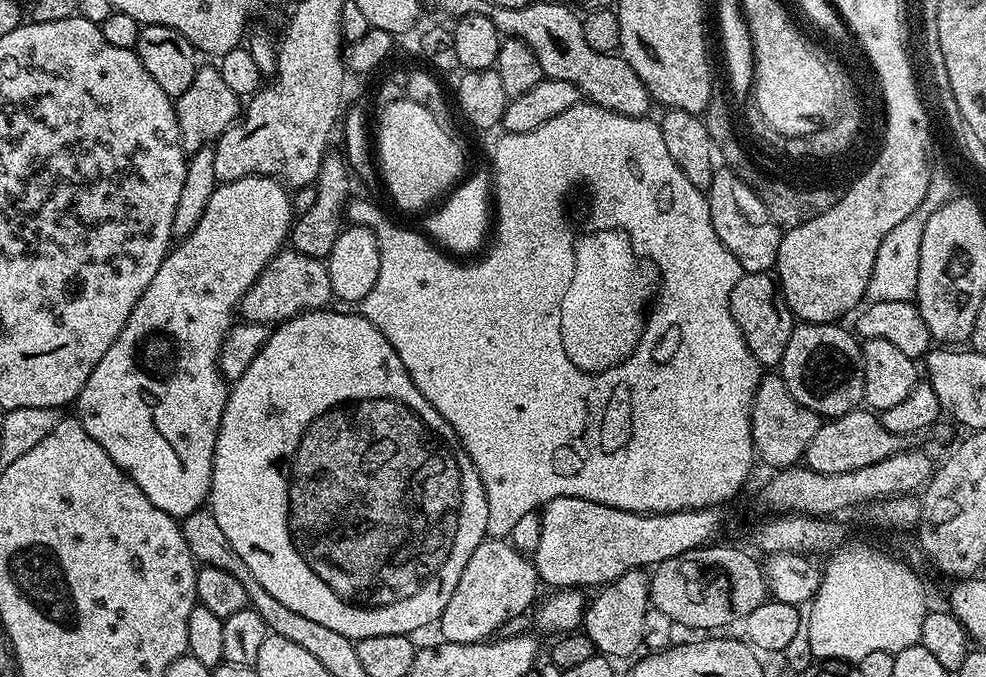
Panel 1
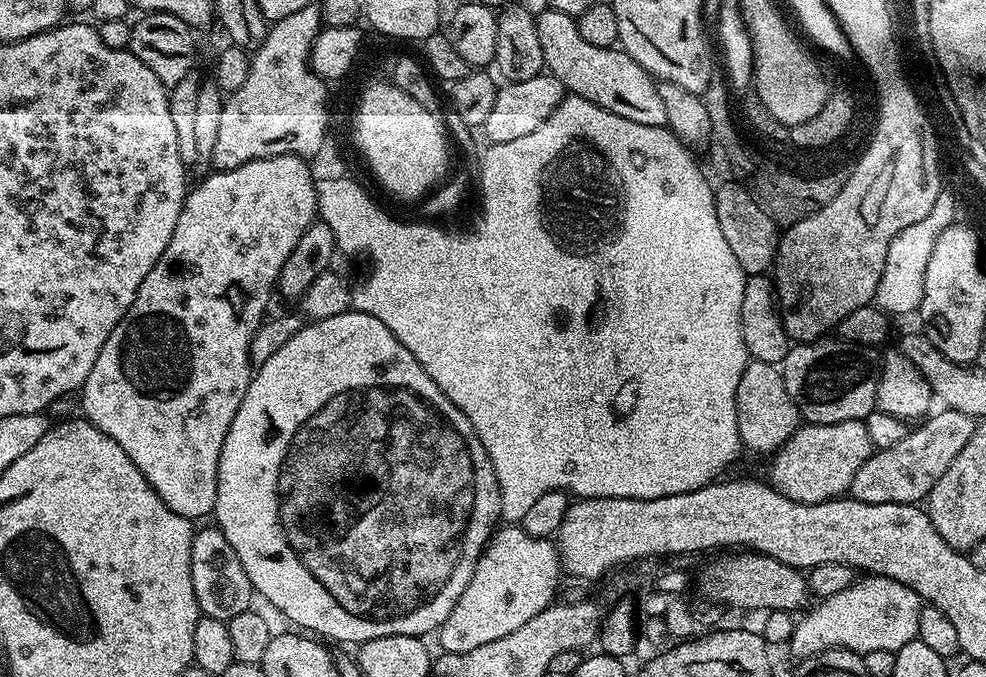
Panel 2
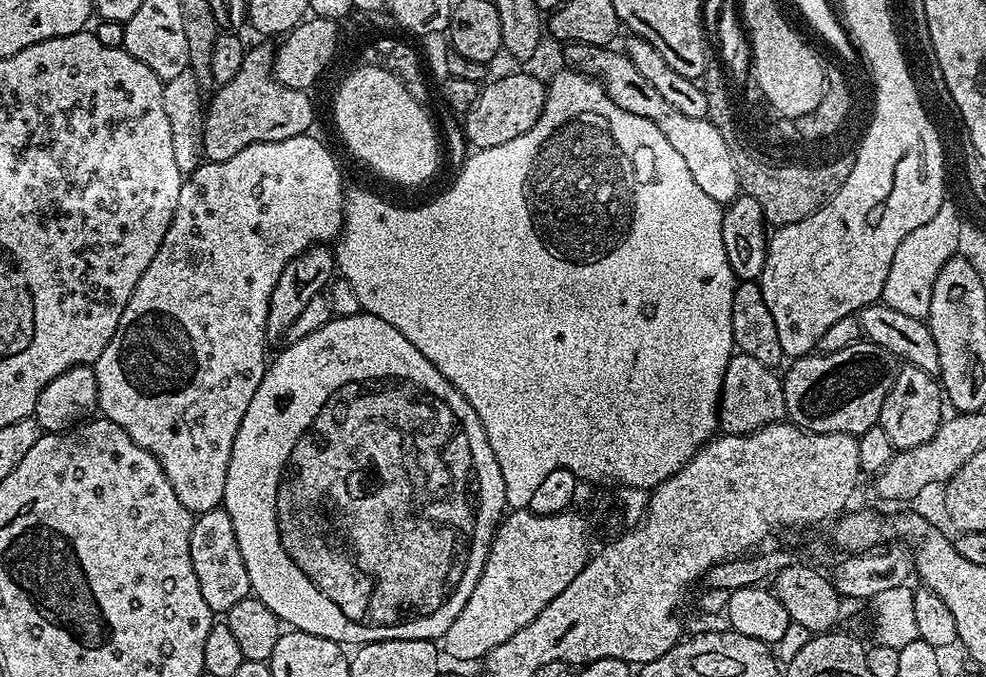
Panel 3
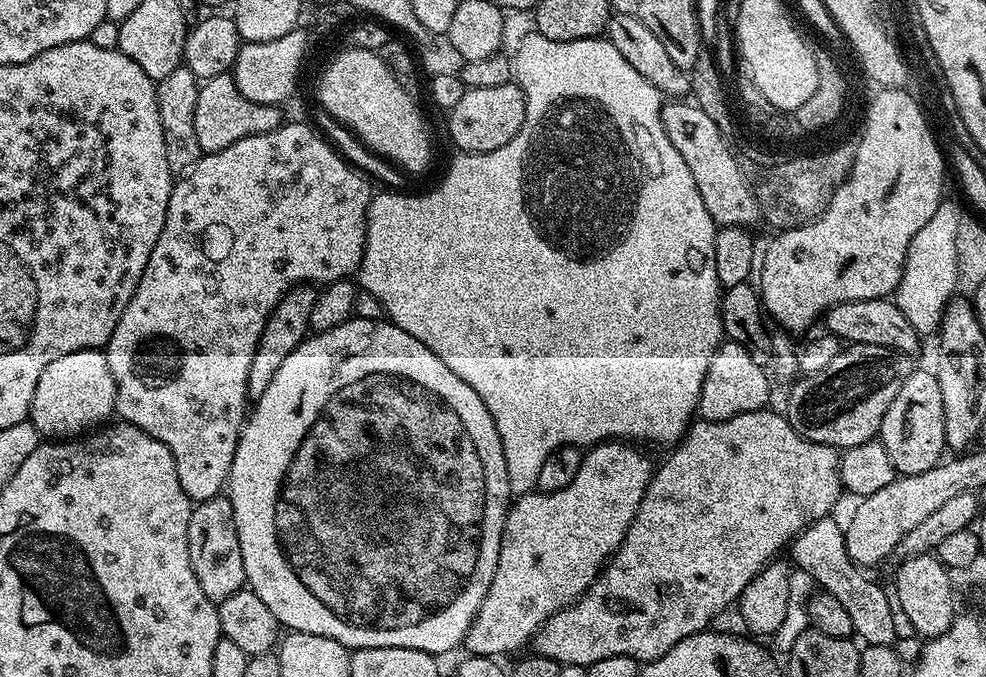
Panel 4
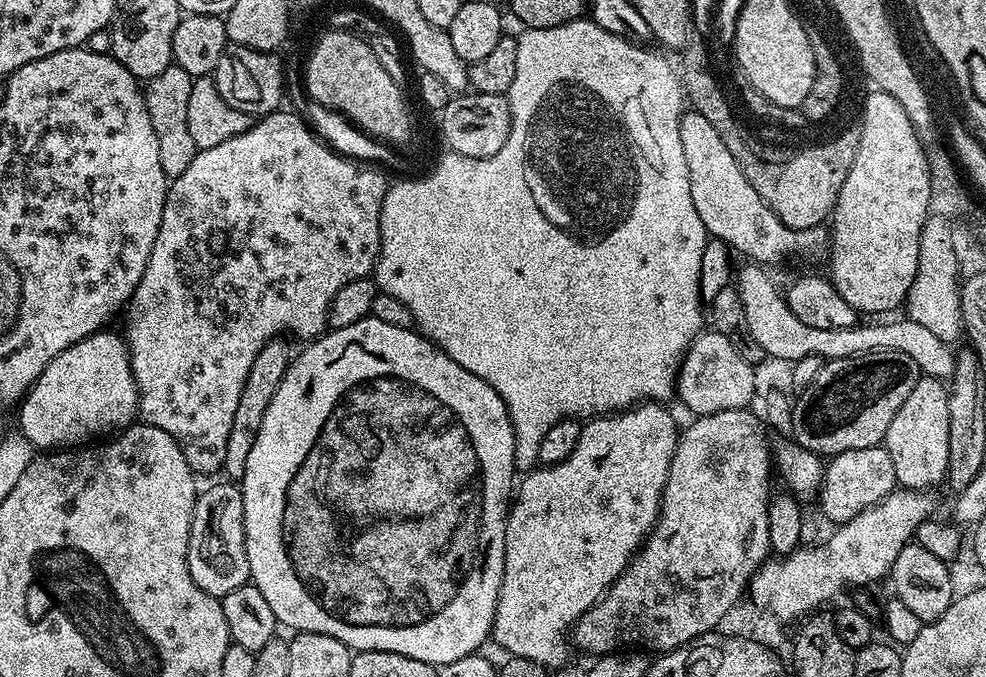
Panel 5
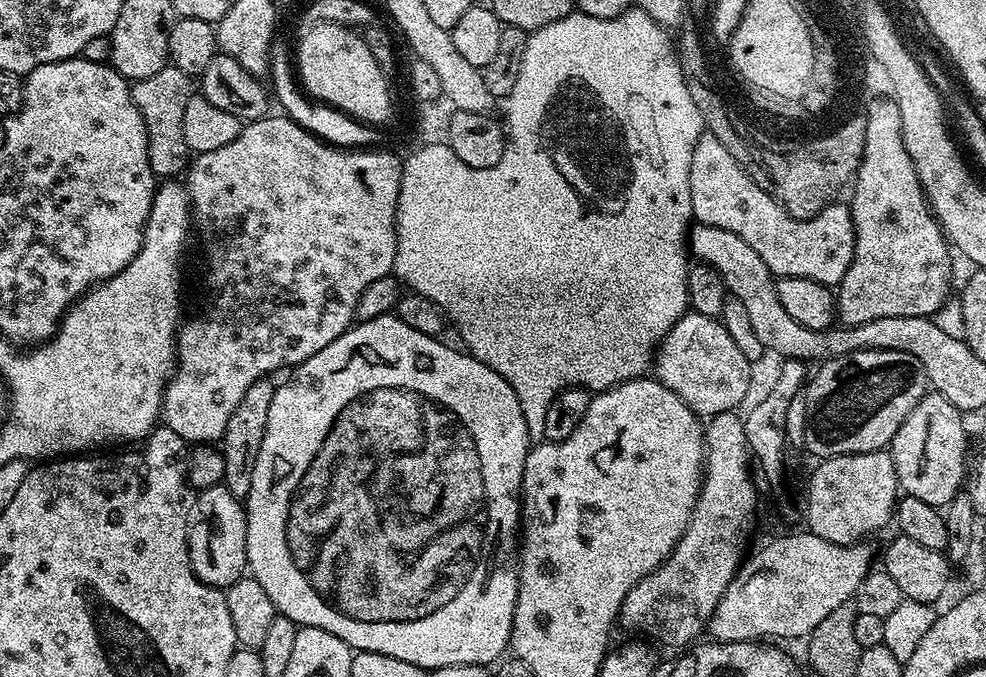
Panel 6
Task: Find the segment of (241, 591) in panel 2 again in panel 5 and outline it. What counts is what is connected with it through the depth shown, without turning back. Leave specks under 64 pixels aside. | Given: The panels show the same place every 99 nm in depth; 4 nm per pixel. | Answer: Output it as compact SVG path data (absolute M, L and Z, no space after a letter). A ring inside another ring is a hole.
M232 482L212 484L201 491L192 511L192 525L188 539L188 565L190 578L206 594L222 598L230 590L249 583L250 562L246 558L244 533L244 503L239 487Z

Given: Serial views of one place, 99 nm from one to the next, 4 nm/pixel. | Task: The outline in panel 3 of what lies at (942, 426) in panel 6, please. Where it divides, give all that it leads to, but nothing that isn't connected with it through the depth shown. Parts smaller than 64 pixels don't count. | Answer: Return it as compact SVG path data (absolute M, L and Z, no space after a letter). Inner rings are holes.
M904 366L897 371L890 386L890 394L886 394L886 402L882 402L878 427L886 430L886 438L890 438L893 449L922 446L922 442L930 442L930 438L934 438L940 421L945 419L944 408L946 409L946 400L937 377L931 372Z

